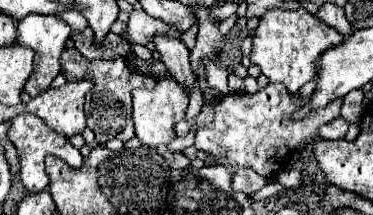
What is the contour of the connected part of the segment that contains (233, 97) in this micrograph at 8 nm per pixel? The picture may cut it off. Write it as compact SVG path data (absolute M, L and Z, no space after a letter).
M270 82L256 94L228 94L216 104L216 120L206 128L196 130L194 146L212 156L216 164L226 166L228 172L234 172L236 168L252 168L260 176L270 178L282 170L286 156L300 148L304 138L316 138L322 124L340 116L342 100L332 100L326 108L308 112L302 120L292 120L292 114L304 104L306 98L290 94L280 82Z

